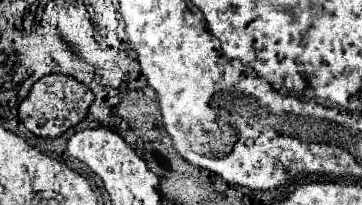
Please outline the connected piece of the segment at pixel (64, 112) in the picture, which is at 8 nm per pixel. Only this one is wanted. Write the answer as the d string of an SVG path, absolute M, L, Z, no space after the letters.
M49 74L39 78L27 98L19 104L19 118L23 120L25 128L31 130L35 136L41 138L59 138L67 130L75 128L79 122L85 120L89 106L93 102L93 92L89 86L81 84L79 80L63 74Z

